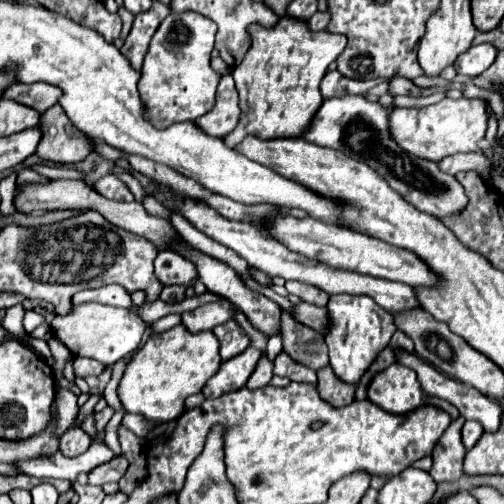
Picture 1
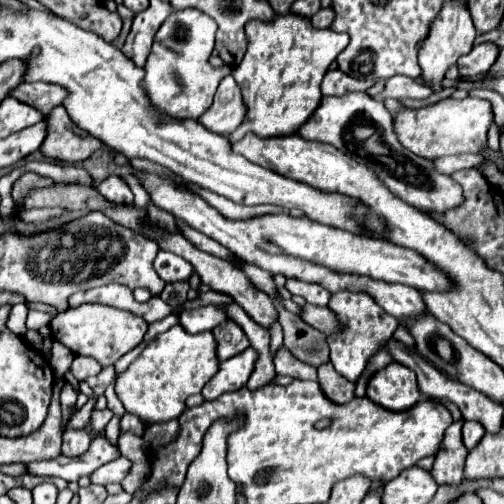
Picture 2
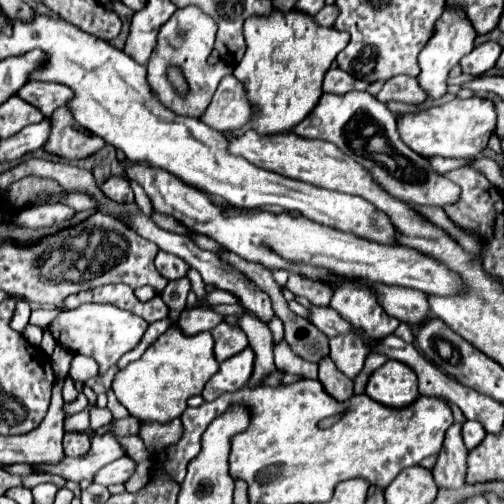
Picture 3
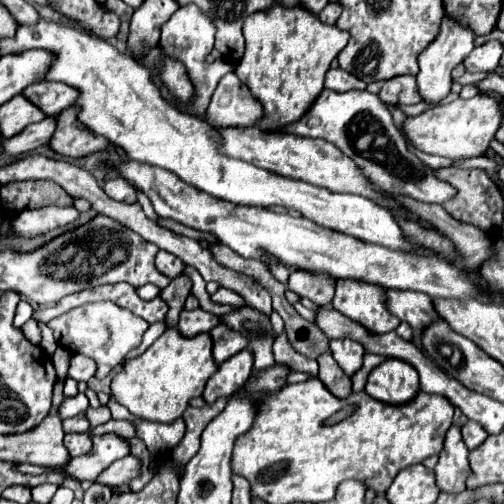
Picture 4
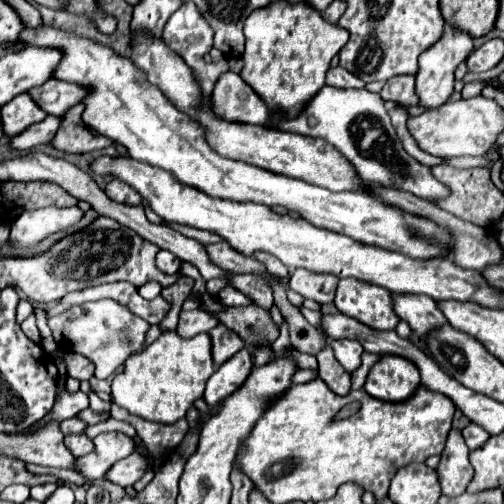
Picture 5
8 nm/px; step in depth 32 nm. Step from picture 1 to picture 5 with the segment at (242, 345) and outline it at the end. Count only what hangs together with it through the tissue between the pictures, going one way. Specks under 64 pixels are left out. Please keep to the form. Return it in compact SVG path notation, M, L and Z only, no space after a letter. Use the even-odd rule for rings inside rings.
M218 324L216 328L212 328L210 338L212 338L212 356L214 356L216 368L244 348L244 340L224 324Z

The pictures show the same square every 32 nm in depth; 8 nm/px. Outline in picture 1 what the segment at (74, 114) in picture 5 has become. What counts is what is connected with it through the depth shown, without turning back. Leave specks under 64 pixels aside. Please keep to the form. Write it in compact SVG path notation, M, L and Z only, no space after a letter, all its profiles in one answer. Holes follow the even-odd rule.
M54 104L42 114L42 140L38 144L38 156L42 160L58 164L76 164L94 152L94 142L76 130L68 120L60 104Z

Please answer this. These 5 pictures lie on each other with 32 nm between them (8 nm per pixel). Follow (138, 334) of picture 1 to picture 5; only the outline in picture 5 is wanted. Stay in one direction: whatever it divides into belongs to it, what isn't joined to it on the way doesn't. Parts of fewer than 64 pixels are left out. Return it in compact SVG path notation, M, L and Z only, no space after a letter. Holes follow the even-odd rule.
M110 298L72 306L70 310L52 316L48 320L48 326L60 348L68 352L78 352L88 360L92 360L92 364L96 366L94 370L96 378L108 378L120 366L124 366L128 356L140 352L146 342L146 332L150 330L150 324L144 318L136 316L126 306Z

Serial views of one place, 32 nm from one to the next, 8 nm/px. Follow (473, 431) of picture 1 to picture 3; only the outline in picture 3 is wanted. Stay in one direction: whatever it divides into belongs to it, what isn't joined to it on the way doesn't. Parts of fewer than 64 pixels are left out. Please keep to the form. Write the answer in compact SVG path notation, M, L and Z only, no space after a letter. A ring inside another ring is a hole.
M468 420L468 422L462 426L462 436L464 436L466 448L472 450L472 448L476 448L476 446L486 438L486 430L484 430L478 422L470 422L470 420Z

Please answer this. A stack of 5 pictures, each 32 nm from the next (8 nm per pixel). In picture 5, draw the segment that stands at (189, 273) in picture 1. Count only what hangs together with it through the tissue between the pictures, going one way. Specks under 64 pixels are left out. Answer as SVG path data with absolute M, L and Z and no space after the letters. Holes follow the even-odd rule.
M160 250L156 254L156 266L166 272L166 274L176 274L178 268L180 268L180 260L172 254L172 252L166 252L166 250Z

